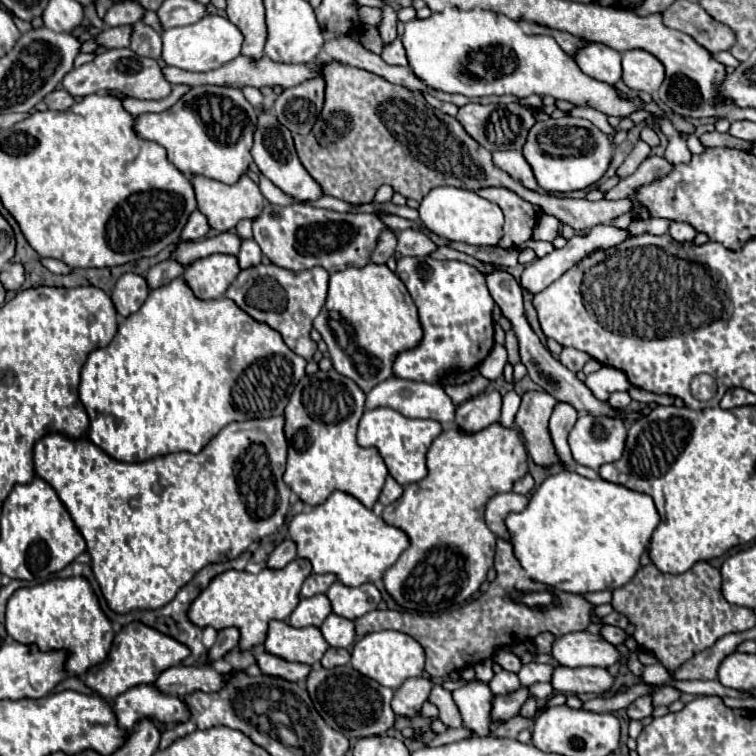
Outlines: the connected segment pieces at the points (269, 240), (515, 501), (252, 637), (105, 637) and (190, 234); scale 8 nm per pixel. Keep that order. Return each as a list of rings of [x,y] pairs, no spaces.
[[[266,203],[262,213],[252,221],[254,241],[260,245],[262,253],[270,257],[274,265],[290,271],[304,271],[310,267],[324,267],[326,271],[340,271],[348,265],[364,267],[384,227],[386,225],[376,215],[338,213],[300,203],[288,207]]]
[[[514,491],[510,493],[500,493],[494,495],[488,503],[486,503],[486,525],[490,527],[492,533],[496,533],[500,539],[510,541],[510,531],[506,529],[506,515],[512,511],[522,511],[528,505],[526,495],[518,495]]]
[[[296,557],[282,569],[264,567],[260,573],[230,569],[220,573],[210,581],[210,585],[194,599],[190,605],[190,621],[198,627],[212,625],[214,629],[238,627],[240,629],[240,649],[252,649],[256,643],[264,643],[268,623],[272,619],[288,619],[300,601],[300,587],[304,579],[312,573],[310,561]]]
[[[86,577],[50,579],[34,587],[16,589],[6,607],[6,631],[18,643],[36,643],[42,651],[68,649],[68,671],[76,675],[84,675],[88,667],[104,661],[114,639],[112,621],[102,611]]]
[[[194,211],[194,213],[190,215],[190,221],[184,225],[180,239],[182,239],[182,241],[202,239],[202,237],[208,233],[208,229],[210,229],[210,227],[208,227],[206,217],[204,217],[200,211]]]

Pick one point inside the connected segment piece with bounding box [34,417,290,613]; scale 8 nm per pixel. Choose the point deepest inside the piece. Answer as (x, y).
(149, 526)

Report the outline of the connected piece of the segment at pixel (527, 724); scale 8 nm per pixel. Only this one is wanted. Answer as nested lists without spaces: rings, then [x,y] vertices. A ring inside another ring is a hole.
[[[514,715],[514,717],[508,719],[506,723],[498,725],[498,727],[492,731],[492,735],[496,735],[496,737],[512,737],[512,739],[514,739],[522,729],[532,729],[532,725],[534,725],[534,719],[532,719],[532,717]]]

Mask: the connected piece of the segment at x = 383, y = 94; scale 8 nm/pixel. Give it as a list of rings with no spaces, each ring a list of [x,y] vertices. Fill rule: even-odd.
[[[334,59],[324,61],[320,73],[326,83],[322,113],[312,131],[308,135],[296,135],[294,143],[302,165],[322,187],[324,195],[348,203],[370,203],[380,185],[390,185],[406,199],[422,201],[430,189],[442,185],[470,191],[478,191],[480,187],[506,187],[576,231],[610,223],[634,205],[628,197],[620,201],[588,201],[534,193],[518,185],[508,173],[502,173],[502,169],[492,163],[492,155],[462,129],[456,117],[430,107],[420,93]],[[388,103],[396,107],[396,119],[392,113],[390,117],[386,113],[386,119],[378,115],[382,113],[382,105]]]

